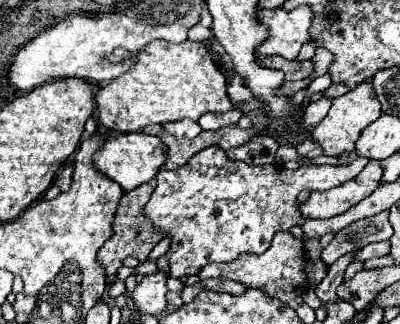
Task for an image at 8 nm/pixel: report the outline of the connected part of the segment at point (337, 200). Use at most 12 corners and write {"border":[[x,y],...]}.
{"border":[[372,160],[352,182],[310,192],[298,204],[304,220],[344,214],[382,178],[380,162]]}

